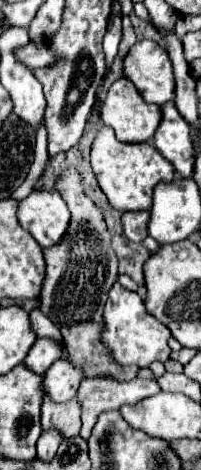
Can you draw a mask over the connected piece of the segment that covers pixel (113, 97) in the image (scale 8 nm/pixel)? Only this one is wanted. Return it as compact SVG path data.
M121 78L109 88L101 116L121 142L149 142L161 124L161 106L147 104L133 82Z

